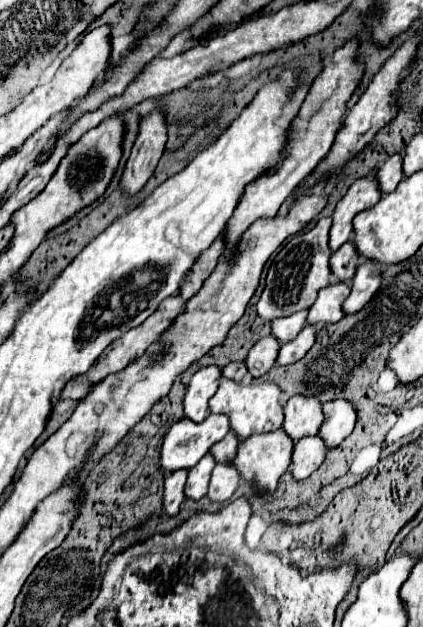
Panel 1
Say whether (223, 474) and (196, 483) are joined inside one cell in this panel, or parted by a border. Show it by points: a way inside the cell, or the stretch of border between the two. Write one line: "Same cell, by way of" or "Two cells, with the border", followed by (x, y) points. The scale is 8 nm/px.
Two cells, with the border (206, 496), (207, 486), (209, 485), (210, 477), (212, 471), (214, 470), (215, 464)

